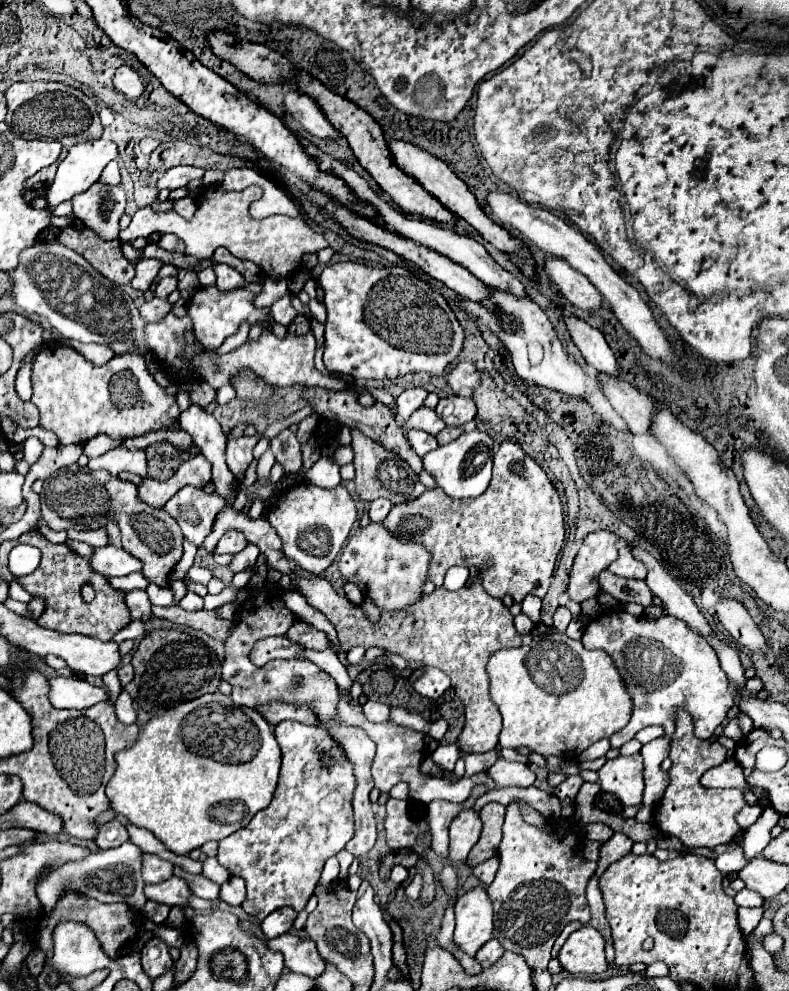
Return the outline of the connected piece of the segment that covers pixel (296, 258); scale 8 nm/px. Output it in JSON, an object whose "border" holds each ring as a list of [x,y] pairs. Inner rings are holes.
{"border":[[[248,186],[242,192],[222,192],[222,188],[206,188],[192,220],[184,220],[174,210],[154,212],[152,206],[144,206],[132,216],[130,226],[120,232],[120,240],[130,244],[132,240],[136,240],[140,236],[148,238],[154,232],[160,232],[160,234],[172,232],[184,240],[186,254],[192,254],[196,258],[212,258],[214,250],[218,246],[224,246],[236,258],[252,260],[254,264],[258,264],[262,270],[266,270],[266,276],[284,278],[300,266],[302,254],[318,252],[318,250],[326,248],[328,240],[324,234],[318,234],[316,230],[312,230],[300,214],[294,218],[276,214],[276,216],[268,216],[264,220],[254,220],[248,214],[248,206],[254,200],[258,200],[260,196],[262,196],[260,186]]]}

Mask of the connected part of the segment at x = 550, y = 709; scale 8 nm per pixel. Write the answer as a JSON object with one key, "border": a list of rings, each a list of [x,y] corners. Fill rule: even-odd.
{"border":[[[554,634],[552,638],[532,638],[530,644],[518,648],[506,648],[492,654],[488,662],[490,694],[498,704],[504,726],[500,732],[502,748],[528,748],[542,756],[576,756],[590,744],[610,738],[624,728],[632,716],[632,698],[628,696],[624,680],[620,680],[616,664],[604,650],[588,650],[580,640],[572,640],[566,634]]]}

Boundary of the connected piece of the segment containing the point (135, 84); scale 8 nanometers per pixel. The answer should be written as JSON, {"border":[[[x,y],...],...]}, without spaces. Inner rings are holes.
{"border":[[[126,64],[116,70],[116,74],[114,74],[114,88],[118,92],[122,92],[124,96],[128,96],[130,100],[138,98],[144,92],[144,84],[142,84],[138,72],[134,68],[126,66]]]}

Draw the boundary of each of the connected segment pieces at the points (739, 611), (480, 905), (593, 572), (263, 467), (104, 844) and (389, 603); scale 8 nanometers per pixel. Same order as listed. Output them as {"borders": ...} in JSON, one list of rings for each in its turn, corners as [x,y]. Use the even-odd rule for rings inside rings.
{"borders":[[[[720,600],[716,606],[716,612],[718,612],[722,626],[732,634],[732,638],[740,646],[746,646],[752,652],[768,652],[768,646],[760,628],[756,626],[752,616],[740,602]]],[[[476,886],[456,900],[454,942],[468,956],[474,956],[482,944],[492,938],[494,910],[484,886]]],[[[598,530],[584,538],[568,578],[568,592],[574,602],[582,602],[598,594],[598,574],[618,556],[616,540],[618,538],[608,530]]],[[[266,450],[264,452],[264,456],[258,460],[258,478],[266,478],[268,474],[270,474],[270,468],[274,466],[274,456],[272,456],[272,452],[270,450]]],[[[110,820],[108,824],[104,824],[100,828],[100,834],[96,836],[94,842],[96,842],[98,848],[108,850],[108,848],[116,848],[116,846],[128,842],[128,840],[130,840],[130,836],[128,836],[126,828],[118,820]]],[[[372,522],[368,528],[360,528],[356,536],[350,536],[340,556],[340,572],[344,580],[356,582],[364,596],[372,598],[378,608],[400,610],[410,606],[420,594],[426,582],[430,554],[416,542],[398,538]]]]}

